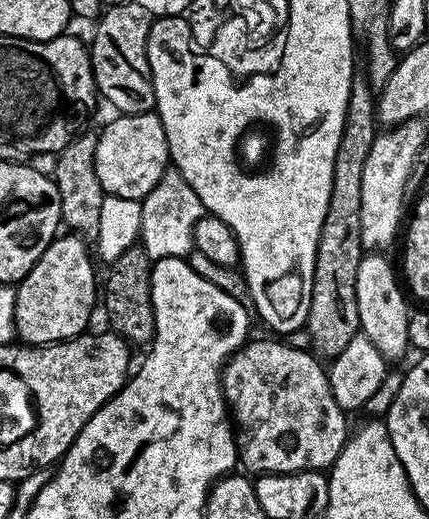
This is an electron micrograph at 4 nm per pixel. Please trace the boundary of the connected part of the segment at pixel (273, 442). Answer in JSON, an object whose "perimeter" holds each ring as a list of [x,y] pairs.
{"perimeter":[[[277,338],[253,339],[243,343],[229,356],[222,369],[222,394],[236,424],[238,463],[246,466],[247,472],[254,471],[255,476],[283,475],[293,471],[325,472],[334,466],[348,438],[348,415],[340,409],[340,405],[336,405],[336,397],[332,397],[327,368],[309,350],[289,347],[286,341]]]}

